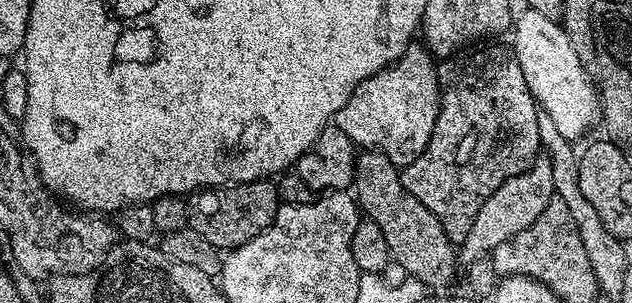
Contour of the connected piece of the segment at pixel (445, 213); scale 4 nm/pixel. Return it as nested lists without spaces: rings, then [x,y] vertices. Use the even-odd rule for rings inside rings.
[[[508,45],[491,46],[475,56],[463,55],[467,54],[444,57],[438,63],[439,113],[429,146],[413,162],[402,165],[399,174],[405,190],[432,212],[452,242],[465,239],[486,199],[511,176],[529,170],[541,152],[537,130],[540,111],[514,51]]]

